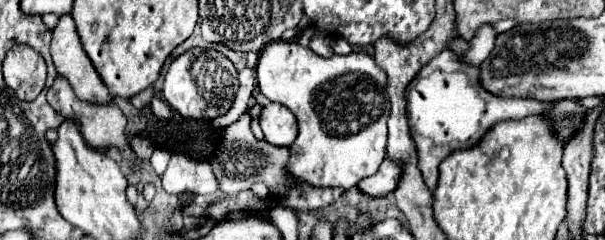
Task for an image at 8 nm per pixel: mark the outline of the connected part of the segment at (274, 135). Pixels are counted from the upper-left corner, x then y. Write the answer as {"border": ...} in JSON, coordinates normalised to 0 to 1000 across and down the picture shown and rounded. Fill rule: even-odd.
{"border":[[[443,429],[430,471],[430,529],[436,546],[436,579],[450,604],[479,613],[489,579],[493,521],[483,463],[463,429]]]}

